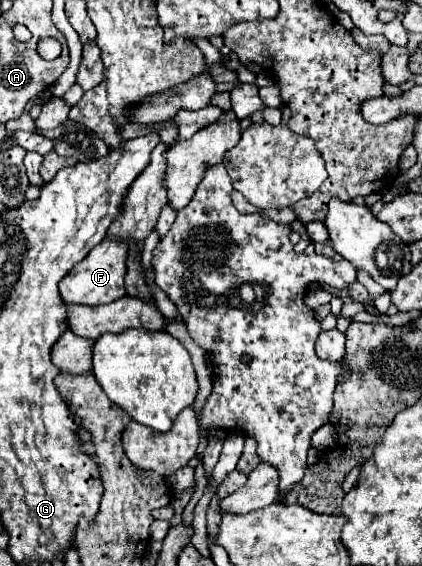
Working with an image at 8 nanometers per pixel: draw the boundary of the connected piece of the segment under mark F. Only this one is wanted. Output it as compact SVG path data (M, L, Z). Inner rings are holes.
M107 236L103 242L99 242L83 260L77 264L61 282L59 292L65 304L87 304L87 306L101 306L107 302L115 302L117 298L125 296L123 278L127 274L127 242Z

